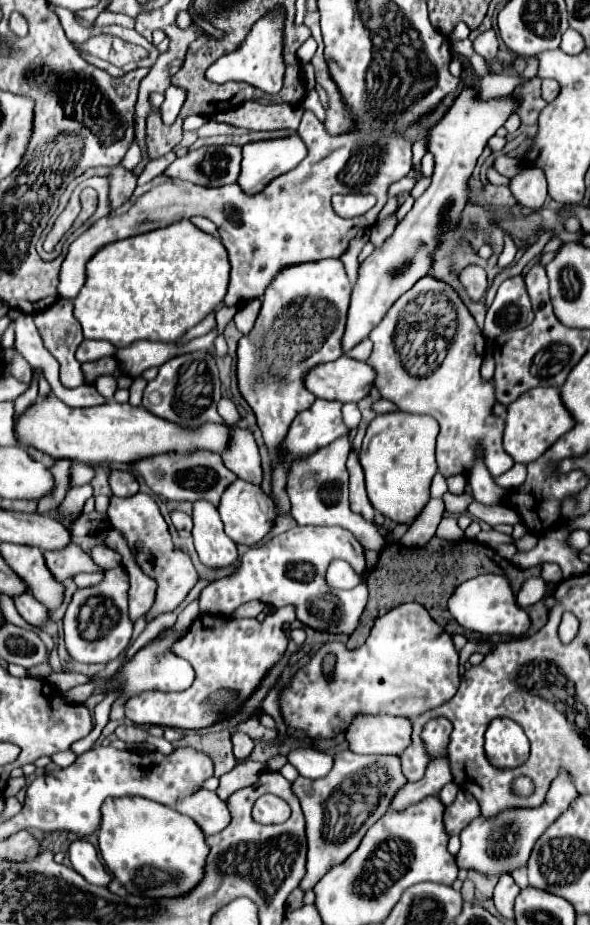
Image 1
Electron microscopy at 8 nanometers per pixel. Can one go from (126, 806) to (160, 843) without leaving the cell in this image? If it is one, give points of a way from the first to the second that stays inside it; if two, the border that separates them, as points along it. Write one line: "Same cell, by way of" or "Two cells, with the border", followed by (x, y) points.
Same cell, by way of (140, 827)

